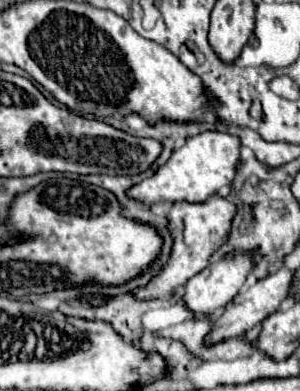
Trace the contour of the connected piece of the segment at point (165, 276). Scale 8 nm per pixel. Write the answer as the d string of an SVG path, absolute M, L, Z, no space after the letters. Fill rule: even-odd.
M209 197L207 203L185 203L185 201L173 203L171 211L167 213L167 221L169 221L167 227L169 227L174 241L171 255L159 275L151 277L151 281L145 287L139 287L133 291L135 299L151 301L151 299L161 299L161 297L173 295L193 275L203 271L207 267L209 255L215 249L219 249L221 243L225 243L225 239L229 235L229 219L233 219L233 203L223 197Z

